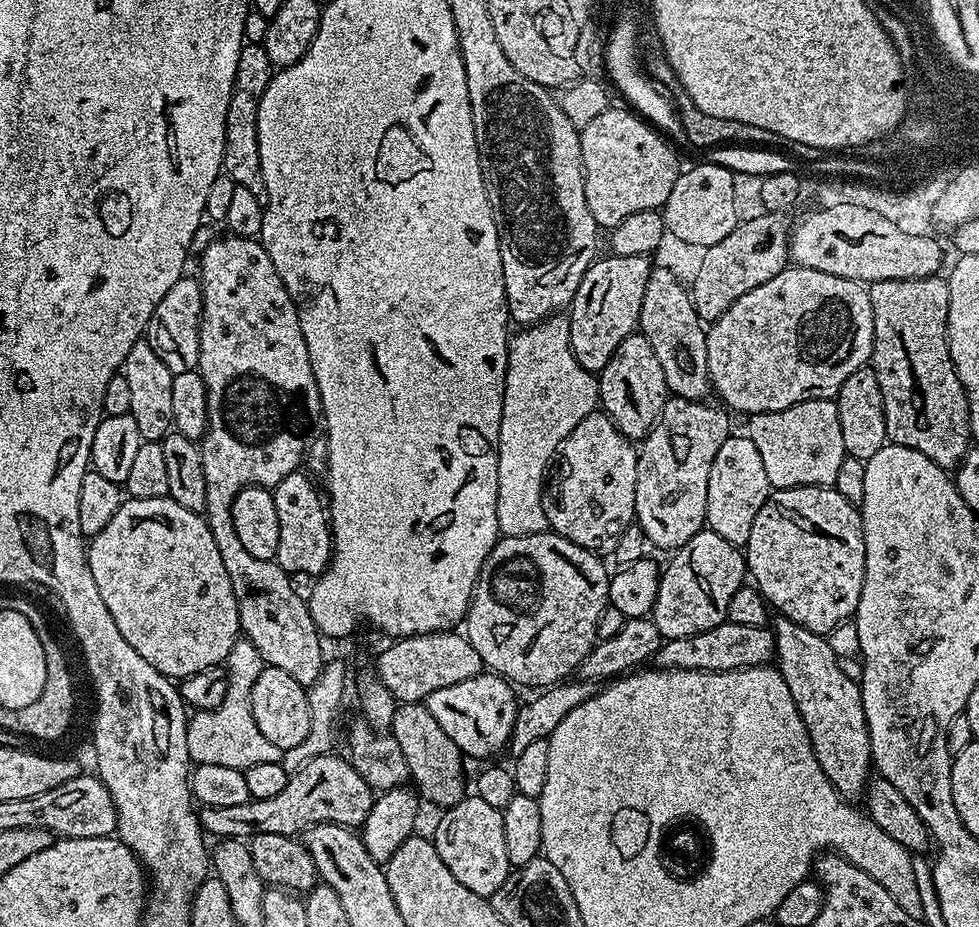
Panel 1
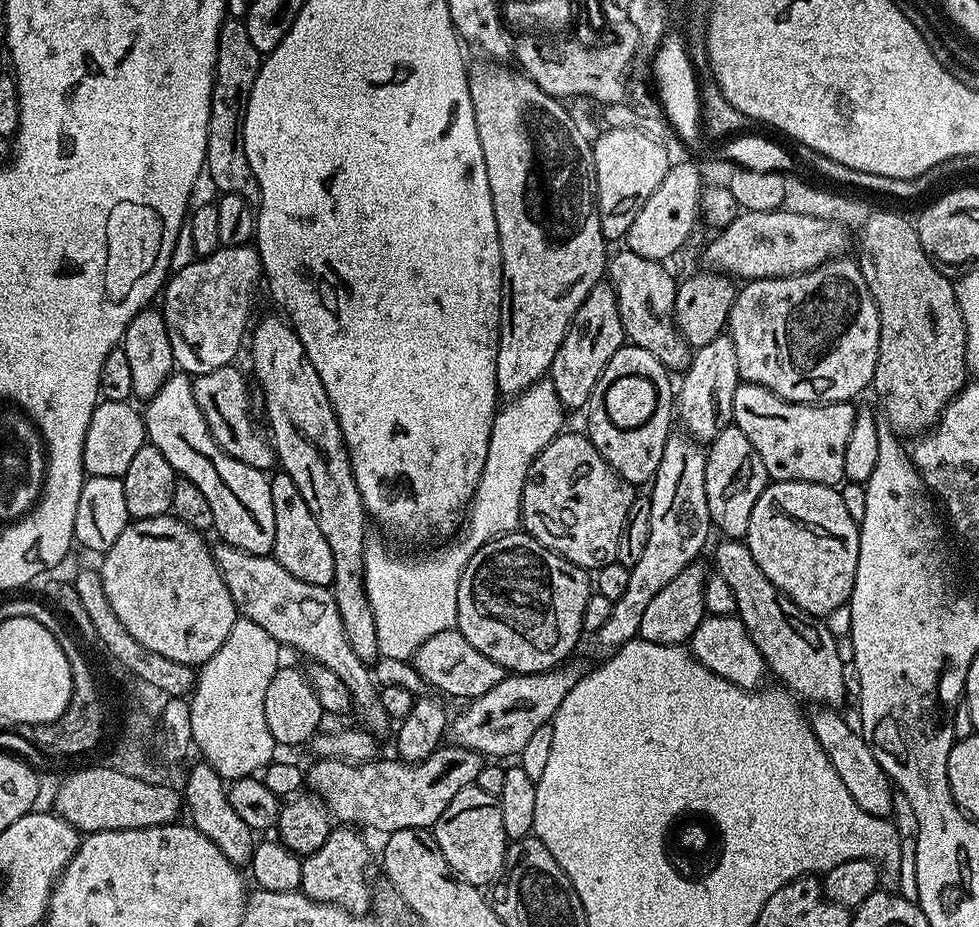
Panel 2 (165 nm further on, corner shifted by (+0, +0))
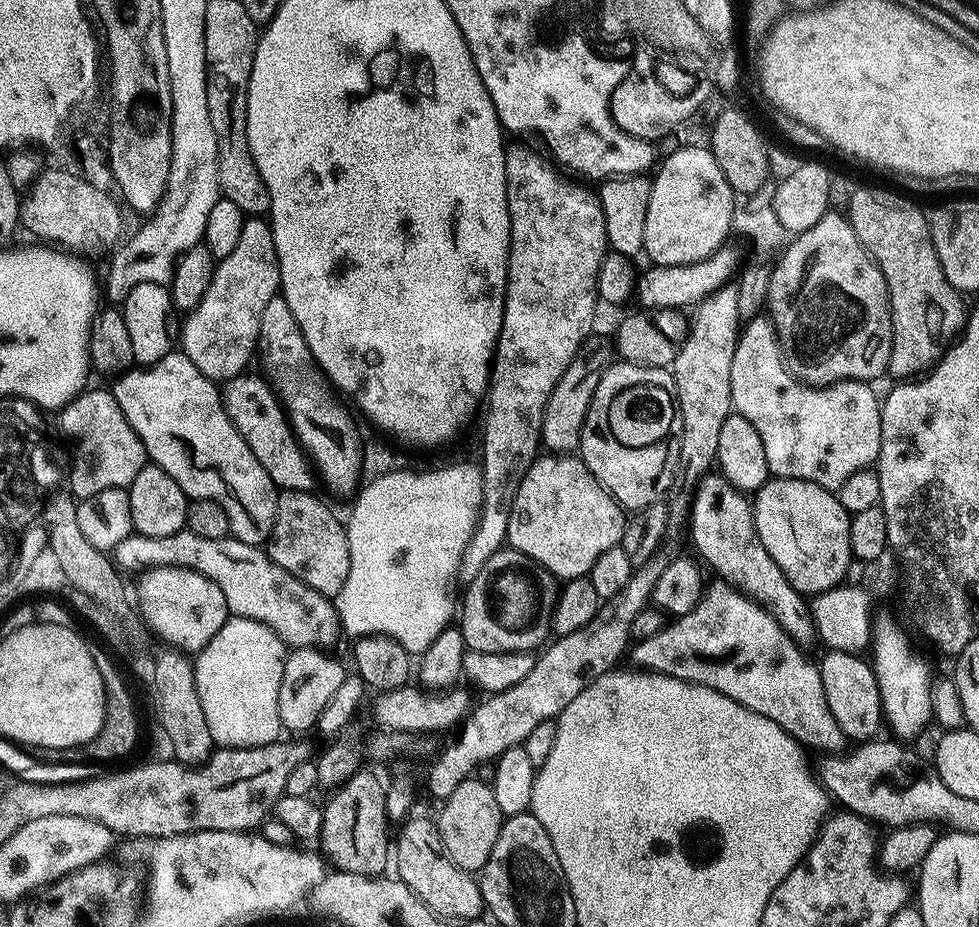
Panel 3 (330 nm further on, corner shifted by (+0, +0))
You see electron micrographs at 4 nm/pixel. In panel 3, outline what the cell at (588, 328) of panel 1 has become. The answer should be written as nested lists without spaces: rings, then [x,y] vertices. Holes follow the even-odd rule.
[[[592,348],[581,351],[566,366],[562,378],[558,378],[558,386],[550,394],[546,402],[546,410],[540,427],[540,438],[543,447],[552,454],[572,454],[580,447],[582,426],[586,422],[586,414],[590,410],[590,402],[594,398],[594,390],[598,390],[600,374],[608,367],[610,357],[604,348]]]

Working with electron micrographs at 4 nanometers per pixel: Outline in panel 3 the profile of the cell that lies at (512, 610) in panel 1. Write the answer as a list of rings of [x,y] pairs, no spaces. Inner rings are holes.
[[[511,546],[495,552],[463,591],[464,605],[458,608],[458,627],[471,651],[531,653],[553,635],[557,577]]]

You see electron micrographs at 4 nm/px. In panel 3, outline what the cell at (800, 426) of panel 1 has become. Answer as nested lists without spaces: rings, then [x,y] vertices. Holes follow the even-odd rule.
[[[757,314],[743,325],[734,350],[734,362],[730,366],[730,390],[732,391],[732,407],[735,415],[746,418],[746,422],[750,422],[750,426],[754,426],[754,430],[758,430],[758,438],[762,438],[762,450],[766,450],[768,471],[773,477],[782,480],[805,480],[806,482],[814,482],[823,488],[838,490],[842,486],[842,482],[846,482],[846,478],[850,478],[850,474],[856,472],[859,468],[875,465],[876,461],[880,459],[881,401],[878,396],[876,400],[875,394],[868,389],[871,387],[867,383],[859,380],[842,380],[839,384],[829,384],[827,386],[809,386],[800,383],[795,376],[788,373],[785,359],[782,357],[781,343],[779,346],[776,340],[778,341],[778,334],[765,315]]]

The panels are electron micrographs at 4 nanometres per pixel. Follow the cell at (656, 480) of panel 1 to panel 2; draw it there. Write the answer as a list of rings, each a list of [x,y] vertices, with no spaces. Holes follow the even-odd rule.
[[[721,334],[714,342],[695,349],[692,360],[683,373],[684,381],[679,381],[674,396],[674,408],[683,431],[697,442],[711,442],[722,429],[732,424],[734,410],[734,390],[742,383],[738,370],[738,356],[734,354],[732,337]]]

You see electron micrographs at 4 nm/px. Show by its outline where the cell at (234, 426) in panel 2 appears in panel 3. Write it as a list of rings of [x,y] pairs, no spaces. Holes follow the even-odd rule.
[[[241,374],[232,380],[223,381],[222,399],[230,422],[234,422],[238,434],[242,434],[242,438],[250,446],[250,454],[254,454],[254,458],[262,462],[266,474],[270,474],[277,489],[293,492],[309,491],[313,487],[312,480],[314,484],[310,462],[292,434],[279,400],[272,393],[272,388],[269,387],[263,375],[248,375]]]

